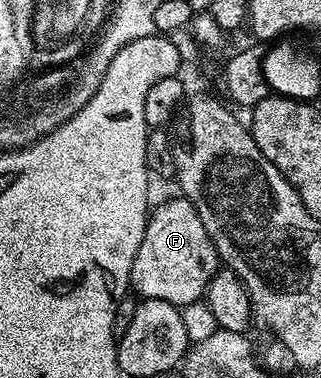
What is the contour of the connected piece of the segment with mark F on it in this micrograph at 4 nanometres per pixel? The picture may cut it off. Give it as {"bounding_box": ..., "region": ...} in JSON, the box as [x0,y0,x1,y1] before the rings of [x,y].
{"bounding_box":[130,198,217,306],"region":[[[177,198],[151,209],[142,246],[138,246],[138,254],[134,254],[130,284],[133,289],[136,287],[141,292],[139,295],[145,300],[161,300],[177,306],[187,306],[197,303],[207,293],[209,278],[215,274],[217,267],[216,247],[210,234],[206,234],[206,226],[202,226],[202,218],[198,218],[198,210],[194,210],[189,200]]]}

